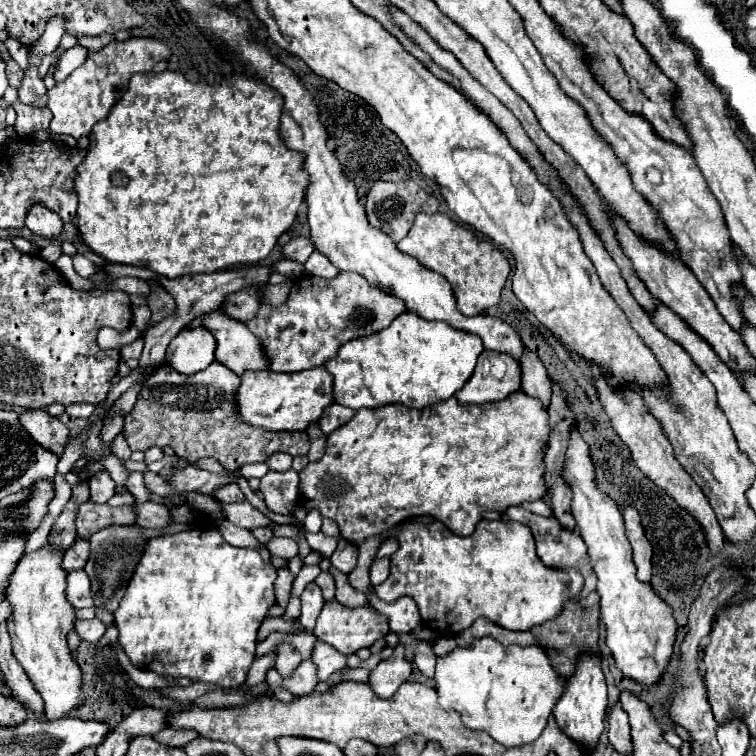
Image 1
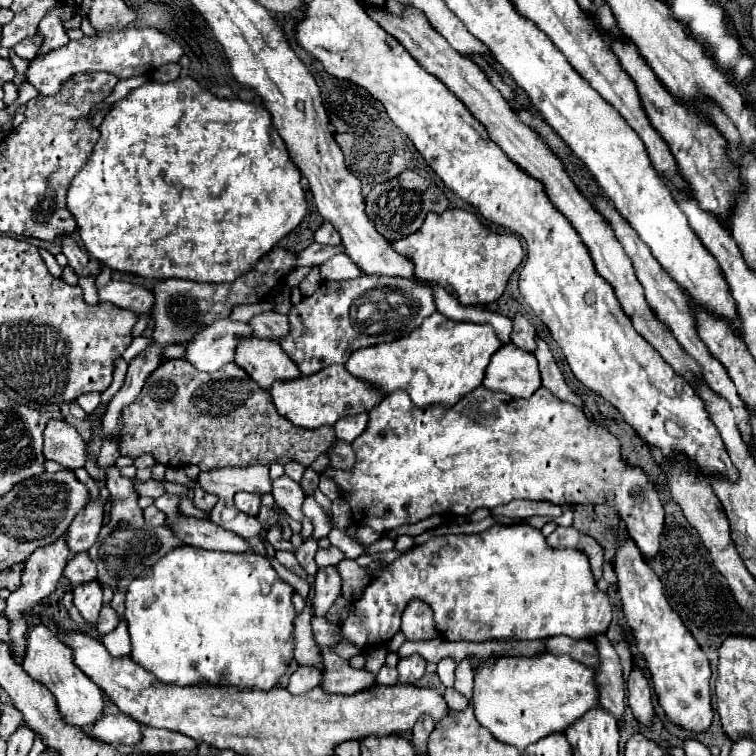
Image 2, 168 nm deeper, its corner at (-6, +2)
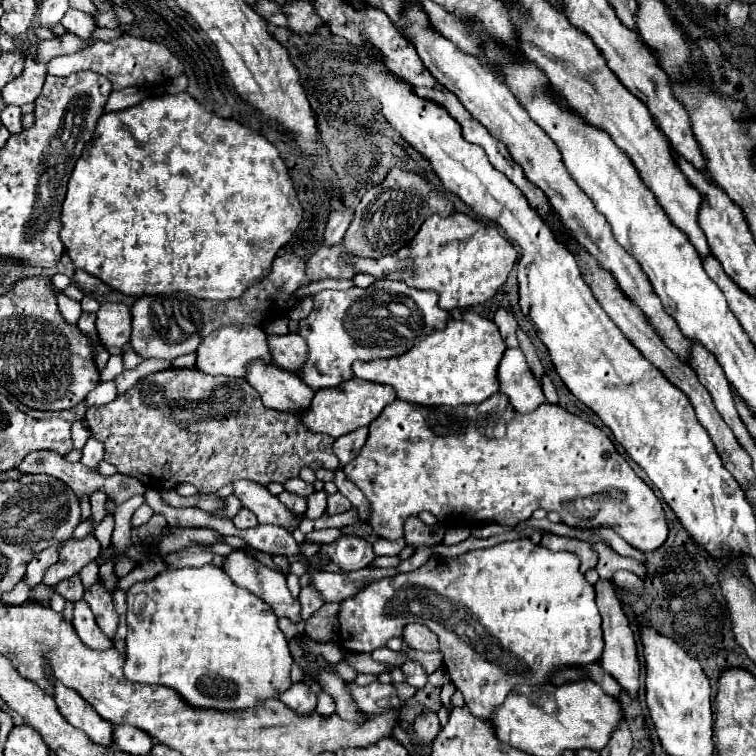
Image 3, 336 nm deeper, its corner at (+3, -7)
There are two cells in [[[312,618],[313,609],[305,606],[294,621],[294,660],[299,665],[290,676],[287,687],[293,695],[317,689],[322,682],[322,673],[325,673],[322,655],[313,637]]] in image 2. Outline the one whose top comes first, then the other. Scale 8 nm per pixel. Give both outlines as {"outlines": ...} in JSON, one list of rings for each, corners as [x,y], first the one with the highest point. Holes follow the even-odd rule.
{"outlines":[[[[305,606],[294,621],[294,660],[299,665],[315,666],[320,673],[325,673],[325,666],[316,638],[313,637],[311,620],[313,609]]],[[[298,665],[296,671],[290,676],[287,690],[290,694],[304,694],[317,689],[322,682],[322,673],[315,666]]]]}

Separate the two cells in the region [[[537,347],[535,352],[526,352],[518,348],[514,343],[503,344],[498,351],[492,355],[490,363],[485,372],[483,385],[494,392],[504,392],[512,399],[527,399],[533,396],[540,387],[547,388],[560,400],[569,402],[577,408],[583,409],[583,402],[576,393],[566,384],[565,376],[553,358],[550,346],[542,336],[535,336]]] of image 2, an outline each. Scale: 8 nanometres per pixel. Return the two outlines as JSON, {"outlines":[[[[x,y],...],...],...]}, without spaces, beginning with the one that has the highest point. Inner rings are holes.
{"outlines":[[[[535,336],[537,347],[535,347],[534,357],[537,358],[542,380],[542,387],[550,390],[560,400],[569,402],[577,408],[583,409],[583,402],[576,393],[566,384],[565,376],[553,358],[550,346],[544,341],[542,336]]],[[[514,343],[503,344],[492,355],[485,372],[483,385],[494,392],[504,392],[512,399],[527,399],[542,387],[541,374],[537,358],[531,352],[518,348]]]]}

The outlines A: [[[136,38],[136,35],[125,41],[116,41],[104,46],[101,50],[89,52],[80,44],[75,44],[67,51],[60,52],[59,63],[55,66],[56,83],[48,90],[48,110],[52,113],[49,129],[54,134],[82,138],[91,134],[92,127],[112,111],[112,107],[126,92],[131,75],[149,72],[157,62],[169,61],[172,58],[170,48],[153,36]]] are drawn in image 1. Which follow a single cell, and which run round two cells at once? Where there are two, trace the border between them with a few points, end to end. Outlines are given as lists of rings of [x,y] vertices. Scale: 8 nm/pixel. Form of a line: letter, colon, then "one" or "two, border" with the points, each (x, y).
A: two, border (89, 52), (78, 67), (57, 83)

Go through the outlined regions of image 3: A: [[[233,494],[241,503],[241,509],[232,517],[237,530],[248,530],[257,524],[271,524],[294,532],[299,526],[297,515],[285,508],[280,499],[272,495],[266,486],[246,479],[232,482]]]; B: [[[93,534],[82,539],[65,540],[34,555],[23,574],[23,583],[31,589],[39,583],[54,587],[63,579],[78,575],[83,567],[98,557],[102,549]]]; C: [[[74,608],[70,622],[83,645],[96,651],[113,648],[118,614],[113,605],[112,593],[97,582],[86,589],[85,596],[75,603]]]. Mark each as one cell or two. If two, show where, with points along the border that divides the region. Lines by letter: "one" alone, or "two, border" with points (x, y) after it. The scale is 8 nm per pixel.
A: two, border (241, 506), (248, 508), (254, 514), (258, 523)
B: two, border (63, 543), (57, 550), (56, 561), (44, 573), (42, 582)
C: two, border (83, 598), (96, 624), (111, 640)

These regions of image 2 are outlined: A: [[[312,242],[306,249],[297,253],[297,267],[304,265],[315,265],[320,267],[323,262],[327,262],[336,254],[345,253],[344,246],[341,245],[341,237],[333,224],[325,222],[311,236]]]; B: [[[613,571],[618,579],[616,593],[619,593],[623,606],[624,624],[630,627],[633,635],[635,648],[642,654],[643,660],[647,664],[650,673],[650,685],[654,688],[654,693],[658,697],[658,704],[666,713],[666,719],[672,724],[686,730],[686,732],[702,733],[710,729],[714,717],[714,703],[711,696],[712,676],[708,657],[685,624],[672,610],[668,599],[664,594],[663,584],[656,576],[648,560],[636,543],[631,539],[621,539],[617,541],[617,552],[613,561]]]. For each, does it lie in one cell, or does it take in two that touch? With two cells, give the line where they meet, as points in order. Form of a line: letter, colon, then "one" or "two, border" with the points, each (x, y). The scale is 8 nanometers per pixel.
A: two, border (312, 241), (326, 244), (340, 245)
B: one

